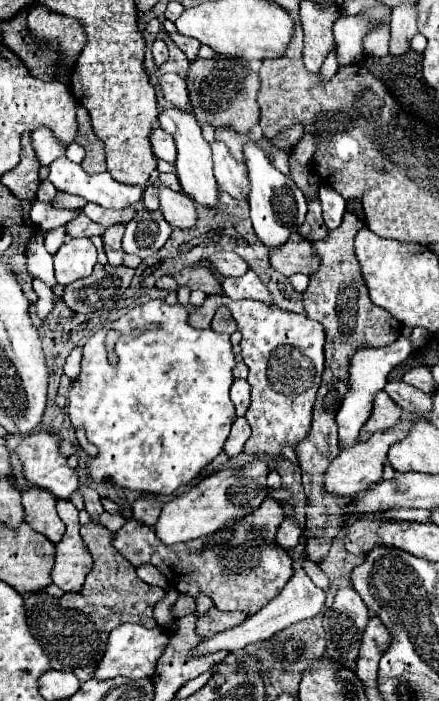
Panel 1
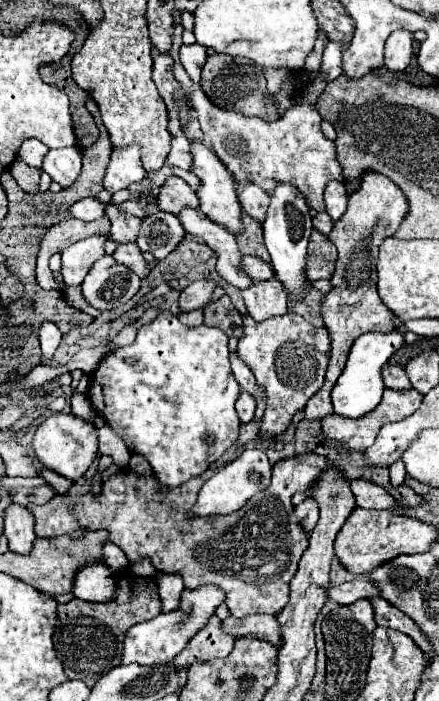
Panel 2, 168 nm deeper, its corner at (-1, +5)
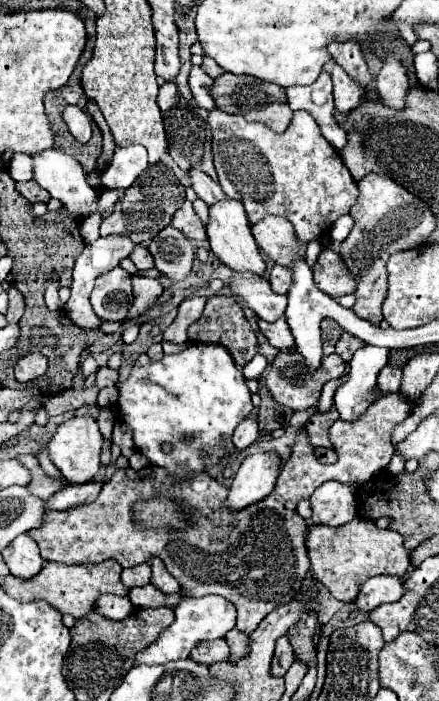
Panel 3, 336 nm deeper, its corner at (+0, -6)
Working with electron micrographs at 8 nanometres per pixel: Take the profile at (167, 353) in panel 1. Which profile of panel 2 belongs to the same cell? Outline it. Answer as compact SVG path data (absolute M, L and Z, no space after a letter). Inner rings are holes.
M165 310L159 312L151 324L139 328L137 340L131 346L117 348L113 354L107 354L93 372L89 388L93 408L107 420L113 432L123 438L129 452L141 454L149 460L163 486L181 486L189 478L203 474L239 436L241 422L235 412L235 402L241 388L231 372L227 340L225 332L205 324L187 328L179 322L179 318ZM127 358L135 358L135 364L127 364ZM205 432L209 432L213 440L205 440Z

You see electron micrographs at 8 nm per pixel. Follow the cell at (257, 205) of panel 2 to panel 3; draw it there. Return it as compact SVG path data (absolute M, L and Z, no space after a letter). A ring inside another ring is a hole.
M268 215L260 223L252 225L252 235L258 243L258 247L276 263L288 265L292 263L292 257L296 253L304 255L306 247L298 245L294 227L288 223L288 219L282 219L278 215Z

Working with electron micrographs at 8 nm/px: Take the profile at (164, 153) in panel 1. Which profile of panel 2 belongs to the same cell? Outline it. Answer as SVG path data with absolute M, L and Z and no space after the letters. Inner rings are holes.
M175 134L173 136L173 144L171 144L171 152L167 156L167 164L177 166L181 170L191 172L193 170L193 154L191 154L191 142L187 140L187 136Z

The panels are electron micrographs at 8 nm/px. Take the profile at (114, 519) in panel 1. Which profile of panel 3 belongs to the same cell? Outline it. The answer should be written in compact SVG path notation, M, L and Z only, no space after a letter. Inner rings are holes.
M112 559L102 561L102 563L82 563L82 565L66 565L66 563L46 561L42 571L30 579L16 579L12 575L2 577L2 589L18 601L44 599L56 611L70 613L78 619L94 609L94 603L100 597L100 593L128 595L128 589L124 589L124 585L120 583L120 571L122 571L120 563L116 563Z

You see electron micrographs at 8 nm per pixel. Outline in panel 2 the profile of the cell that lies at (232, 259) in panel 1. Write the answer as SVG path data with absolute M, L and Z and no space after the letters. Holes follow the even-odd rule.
M245 256L243 258L243 270L255 280L255 282L261 282L261 280L271 280L275 276L273 268L269 262L257 258L257 256Z

